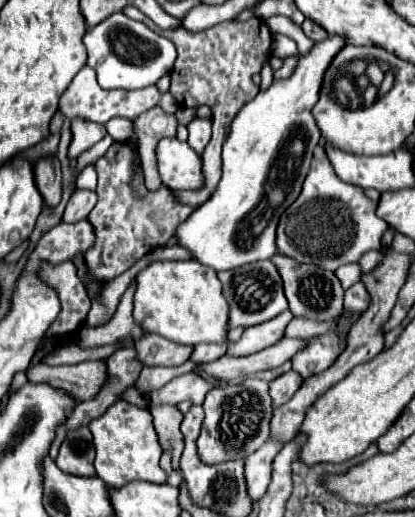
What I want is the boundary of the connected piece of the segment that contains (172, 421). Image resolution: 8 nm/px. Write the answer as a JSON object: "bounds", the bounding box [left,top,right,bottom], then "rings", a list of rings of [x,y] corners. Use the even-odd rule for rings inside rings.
{"bounds":[150,406,182,468],"rings":[[[152,406],[150,414],[154,418],[154,428],[158,432],[160,444],[166,448],[172,444],[172,466],[178,468],[178,460],[182,454],[182,432],[180,432],[180,422],[182,414],[176,410],[176,406]]]}

